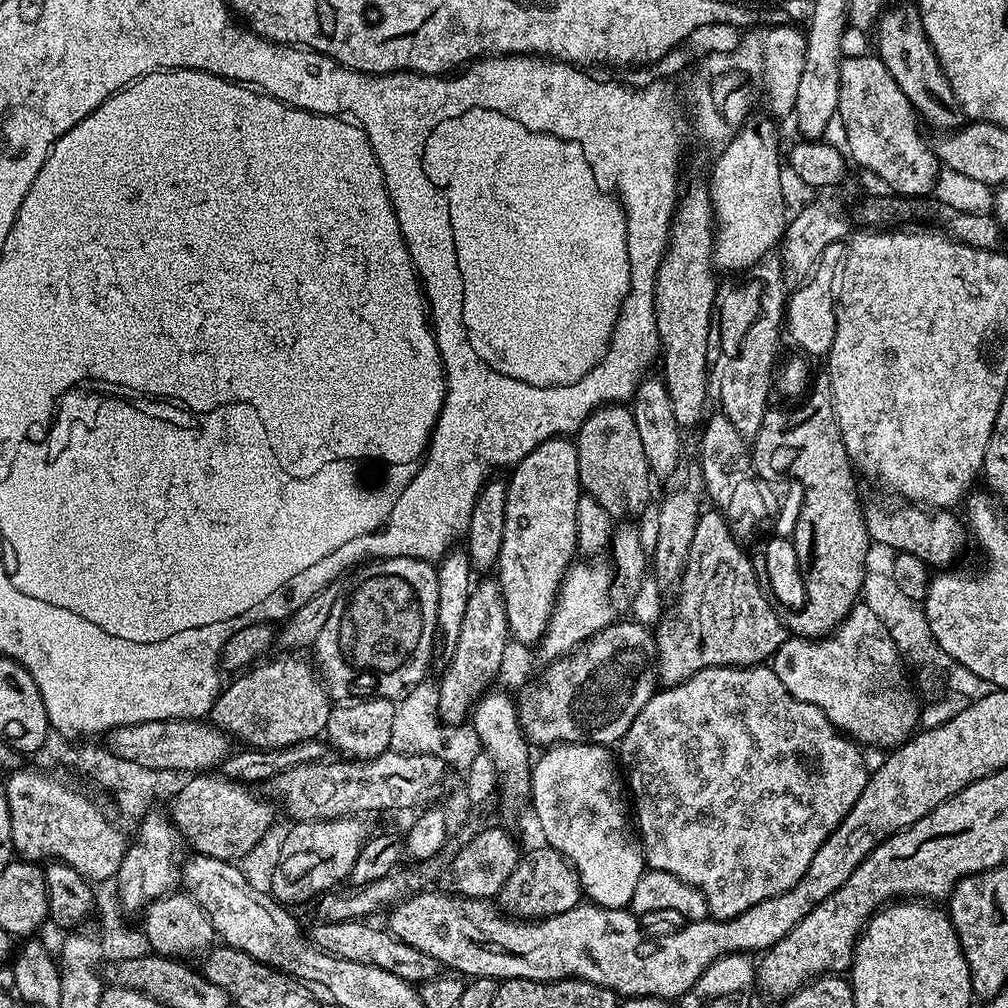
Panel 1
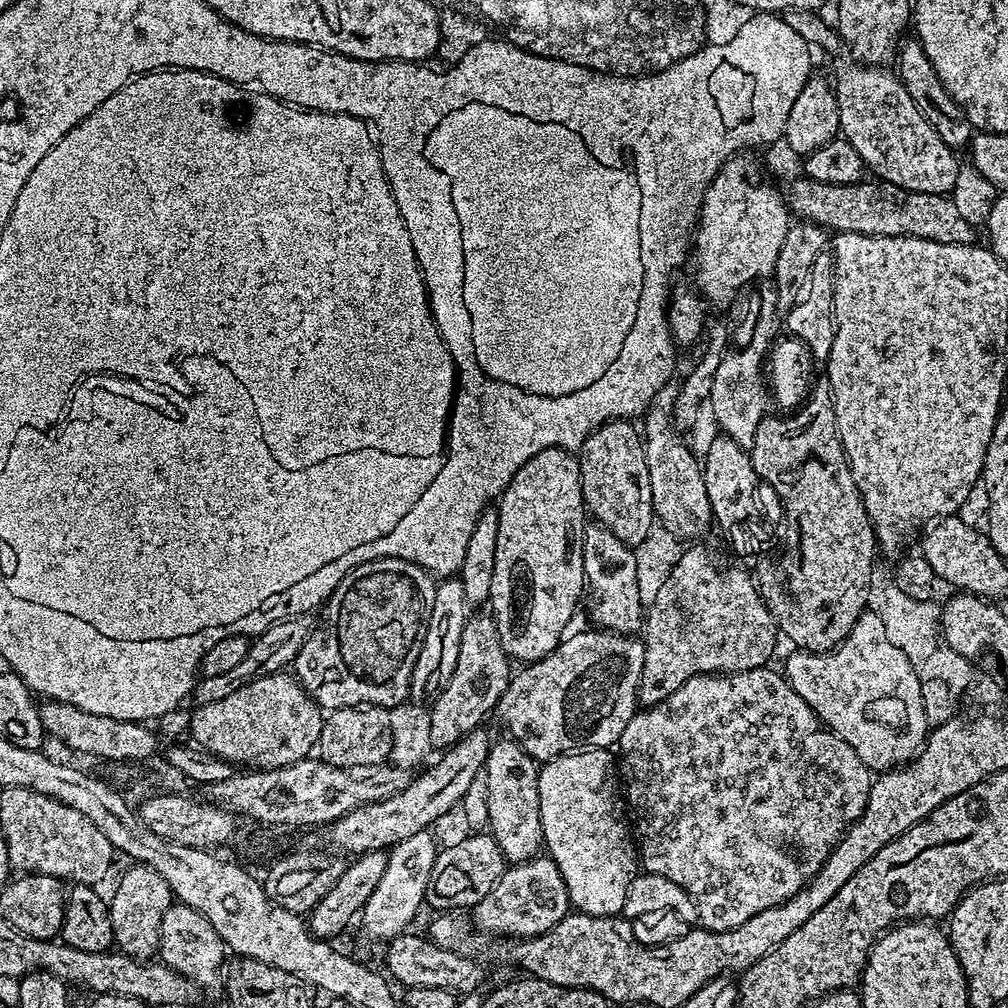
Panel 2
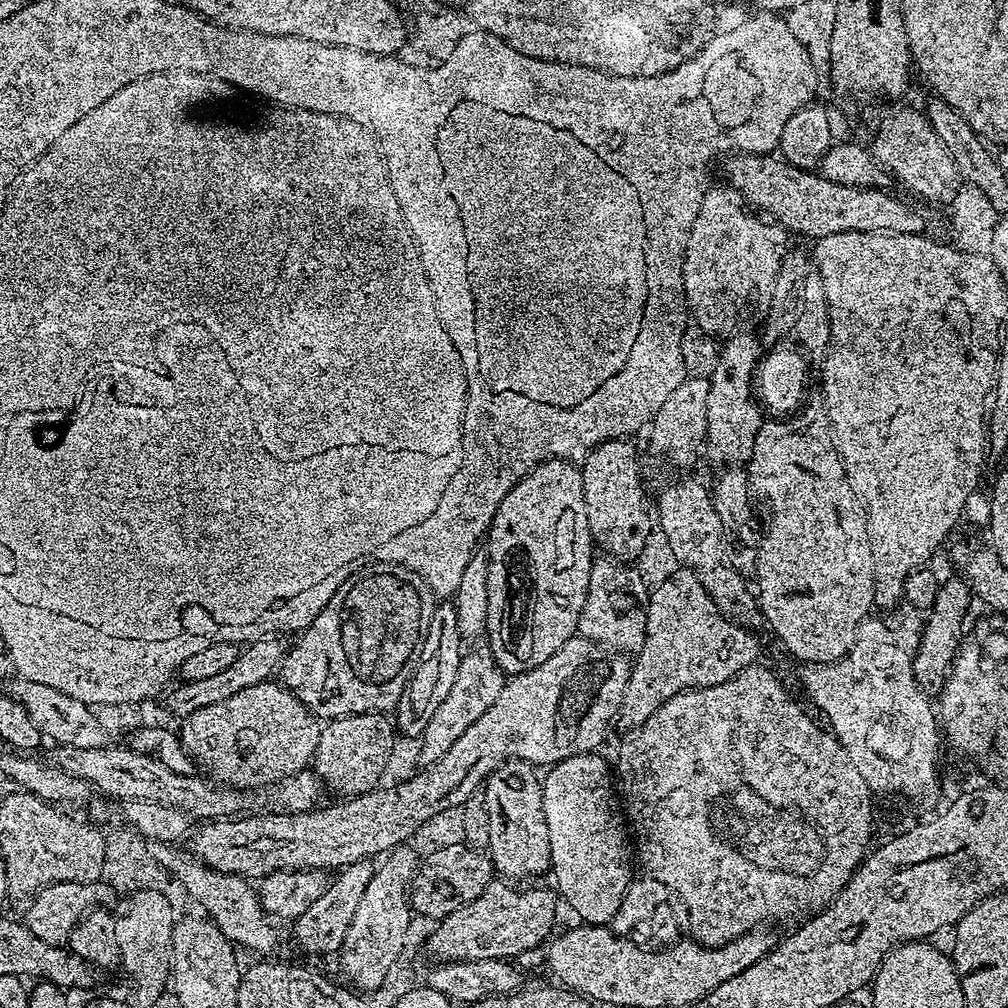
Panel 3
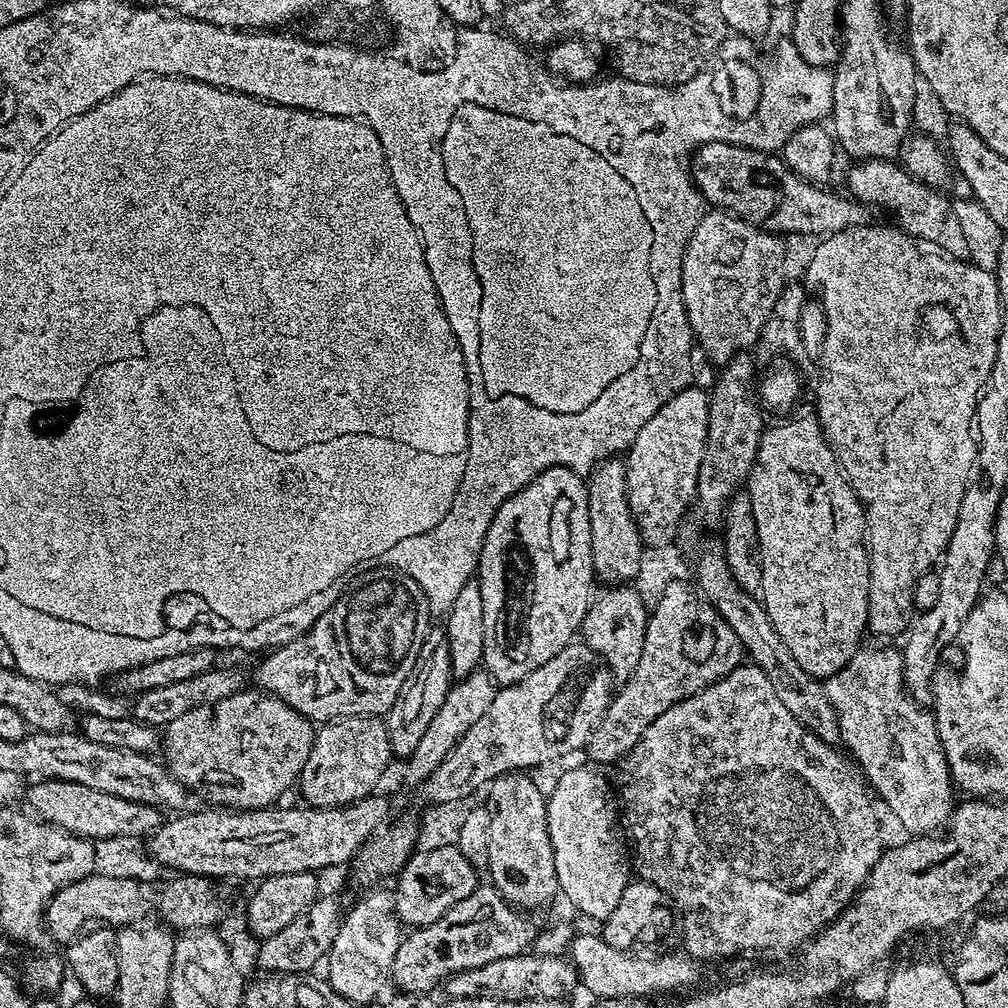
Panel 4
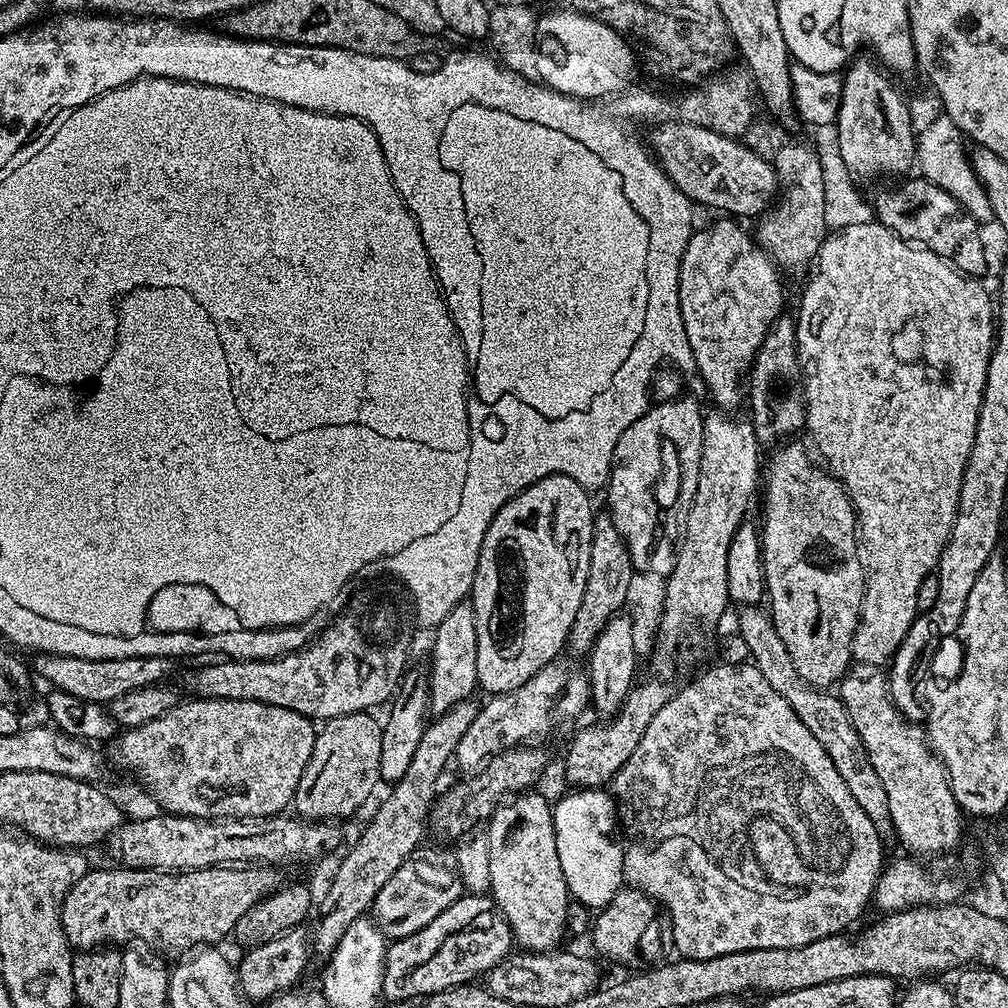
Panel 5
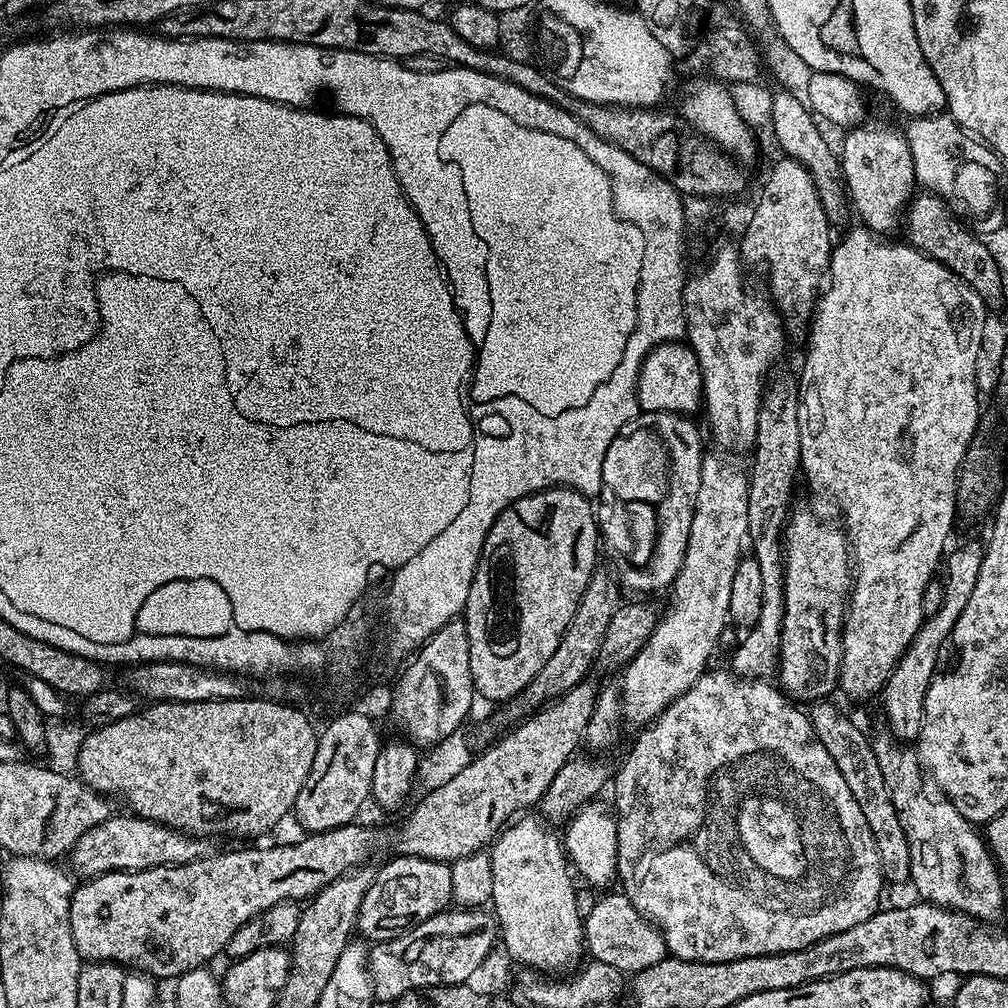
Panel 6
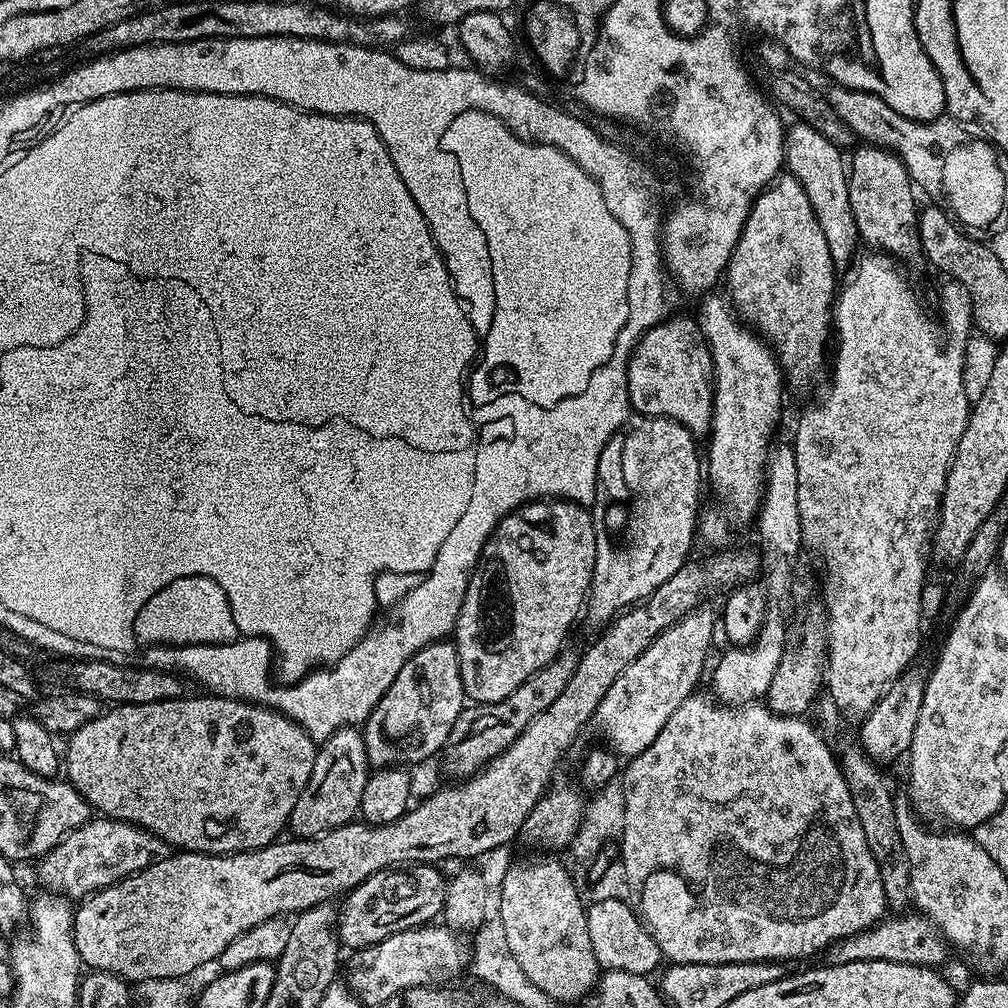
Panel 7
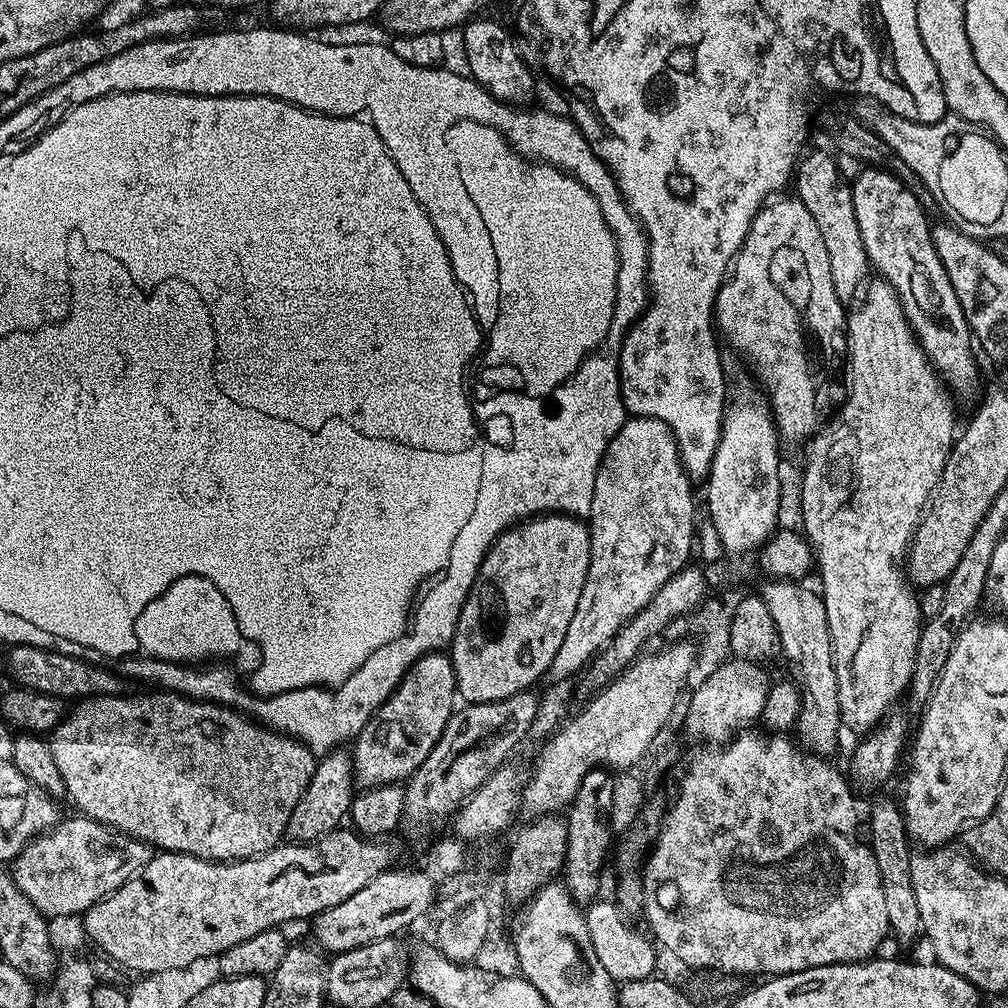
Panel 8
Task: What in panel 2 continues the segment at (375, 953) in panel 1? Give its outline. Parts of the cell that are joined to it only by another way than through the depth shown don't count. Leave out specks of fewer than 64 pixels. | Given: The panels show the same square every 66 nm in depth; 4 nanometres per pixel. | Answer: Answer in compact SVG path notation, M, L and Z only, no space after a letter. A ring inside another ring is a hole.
M400 935L386 944L388 949L386 972L397 985L405 984L405 989L408 990L414 988L450 990L455 992L457 997L470 996L481 991L480 987L484 984L483 966L485 965L479 959L471 960L468 957L471 955L464 952L451 952L435 944L432 939L421 936Z

